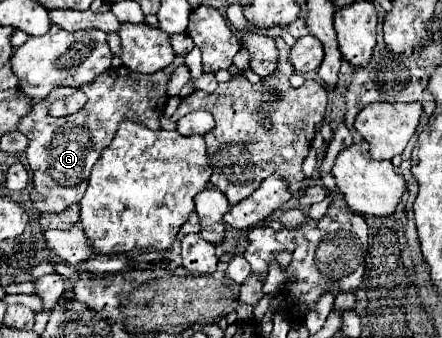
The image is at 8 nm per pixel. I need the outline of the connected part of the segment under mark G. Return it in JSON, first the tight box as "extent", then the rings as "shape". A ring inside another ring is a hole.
{"extent":[17,66,171,214],"shape":[[[127,66],[109,68],[103,74],[99,74],[97,80],[93,80],[93,84],[85,84],[83,92],[87,94],[87,104],[71,116],[55,118],[49,114],[49,106],[57,98],[69,96],[69,90],[65,88],[63,90],[59,88],[57,92],[53,92],[53,96],[47,96],[45,100],[35,102],[31,106],[29,114],[25,114],[19,120],[17,130],[29,140],[25,154],[33,170],[31,200],[39,214],[63,212],[67,206],[83,198],[91,168],[113,140],[117,124],[121,120],[141,122],[151,130],[159,130],[159,118],[169,100],[167,94],[169,78],[171,78],[169,68],[159,70],[155,74],[139,74],[129,70]]]}

